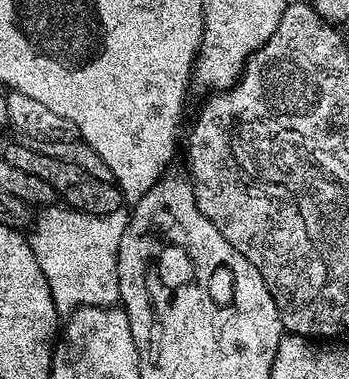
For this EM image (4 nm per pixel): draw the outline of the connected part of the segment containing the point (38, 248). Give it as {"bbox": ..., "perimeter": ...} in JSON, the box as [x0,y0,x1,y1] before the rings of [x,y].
{"bbox":[28,204,129,316],"perimeter":[[[56,204],[37,213],[28,239],[32,254],[36,254],[36,262],[48,280],[49,292],[59,315],[68,316],[80,307],[113,307],[119,301],[119,248],[128,220],[129,213],[124,210],[96,216]]]}

